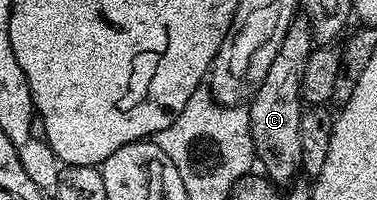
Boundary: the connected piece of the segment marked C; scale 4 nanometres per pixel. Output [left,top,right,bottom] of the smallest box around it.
[247,16,315,184]

